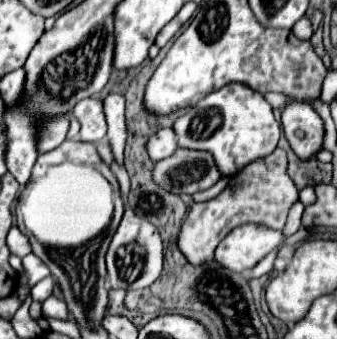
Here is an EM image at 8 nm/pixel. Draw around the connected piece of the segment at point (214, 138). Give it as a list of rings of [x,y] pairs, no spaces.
[[[227,84],[225,88],[205,96],[175,120],[173,130],[181,148],[211,152],[223,178],[235,176],[253,160],[271,154],[281,136],[281,128],[267,100],[243,84]]]

